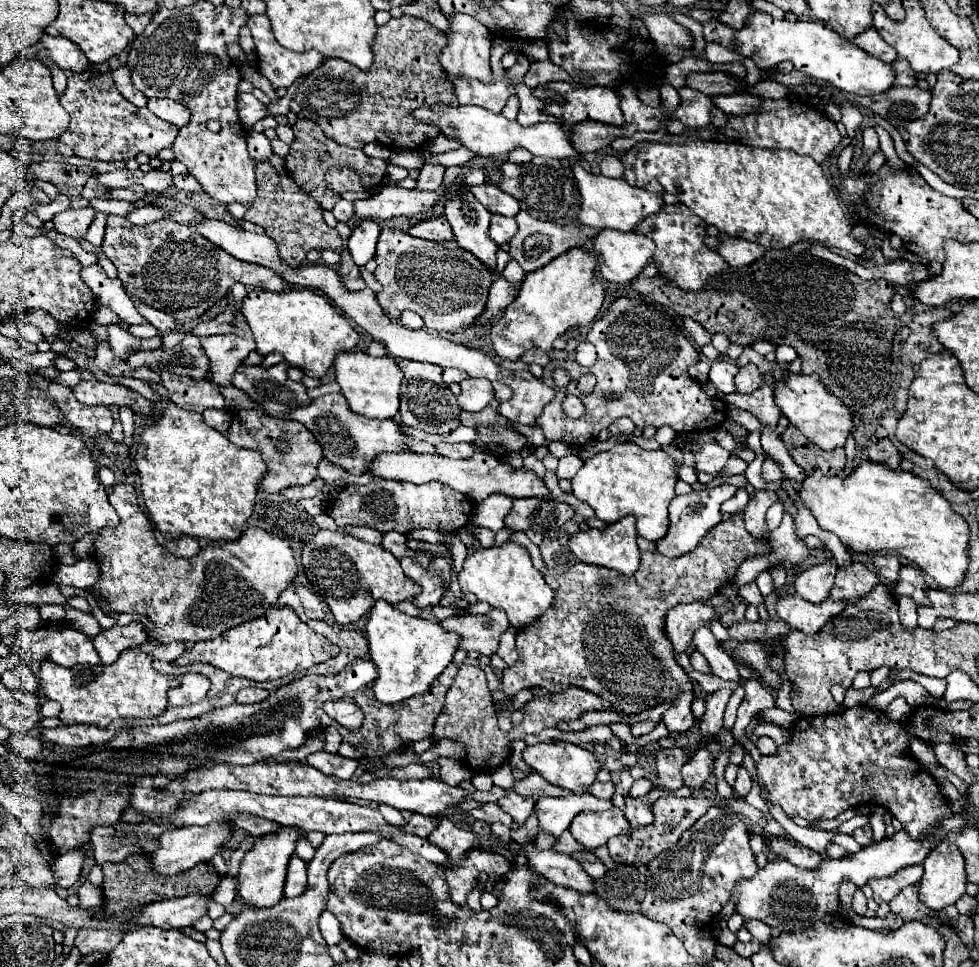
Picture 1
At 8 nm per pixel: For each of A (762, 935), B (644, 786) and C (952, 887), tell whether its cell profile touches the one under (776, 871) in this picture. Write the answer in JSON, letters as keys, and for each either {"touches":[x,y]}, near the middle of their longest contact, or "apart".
{"A":{"touches":[762,921]},"B":"apart","C":{"touches":[926,854]}}

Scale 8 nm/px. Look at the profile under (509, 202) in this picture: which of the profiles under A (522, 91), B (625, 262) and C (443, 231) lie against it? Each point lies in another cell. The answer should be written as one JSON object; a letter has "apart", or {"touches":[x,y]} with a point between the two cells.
{"A":"apart","B":"apart","C":"apart"}

